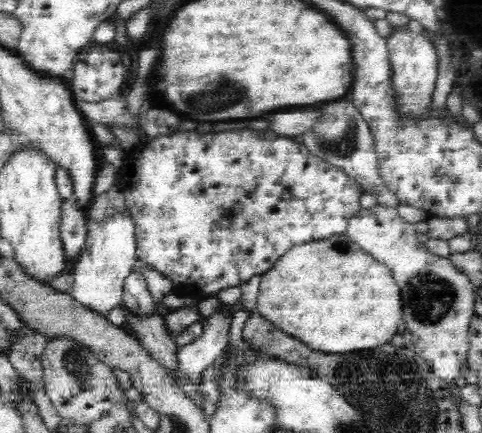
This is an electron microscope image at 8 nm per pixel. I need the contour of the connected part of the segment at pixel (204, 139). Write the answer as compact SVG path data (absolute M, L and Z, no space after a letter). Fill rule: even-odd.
M248 127L241 130L207 132L197 134L193 131L175 131L170 135L149 137L148 142L140 143L126 154L126 161L121 165L118 188L123 191L125 205L135 214L138 250L136 259L147 269L158 271L173 285L172 294L191 297L197 301L216 294L226 288L241 287L248 279L262 276L273 264L283 257L292 247L310 241L341 237L351 219L361 211L361 197L364 193L362 184L340 169L321 159L310 155L296 138L279 137L265 129L253 130Z

